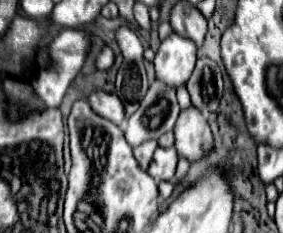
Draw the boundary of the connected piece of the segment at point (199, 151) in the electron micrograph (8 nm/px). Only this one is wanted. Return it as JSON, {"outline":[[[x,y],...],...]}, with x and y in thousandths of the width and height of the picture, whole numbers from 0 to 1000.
{"outline":[[[693,464],[643,472],[615,541],[615,635],[629,670],[657,678],[671,704],[707,695],[756,644],[756,592],[735,515]]]}

